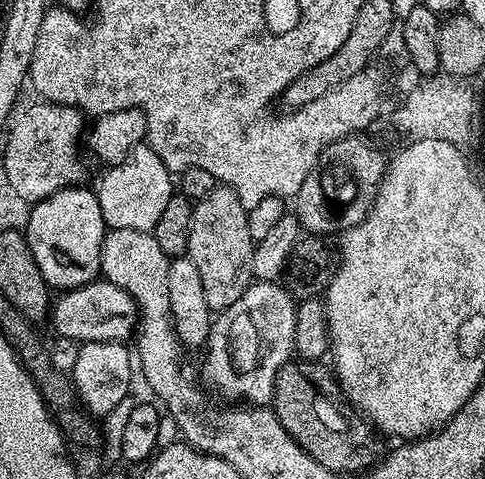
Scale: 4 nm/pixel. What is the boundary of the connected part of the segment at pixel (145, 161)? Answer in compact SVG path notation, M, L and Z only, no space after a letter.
M144 143L133 147L121 163L110 166L99 181L97 196L101 203L101 215L108 230L128 229L129 231L154 230L157 219L165 211L169 199L173 196L173 174L167 170L165 163Z

